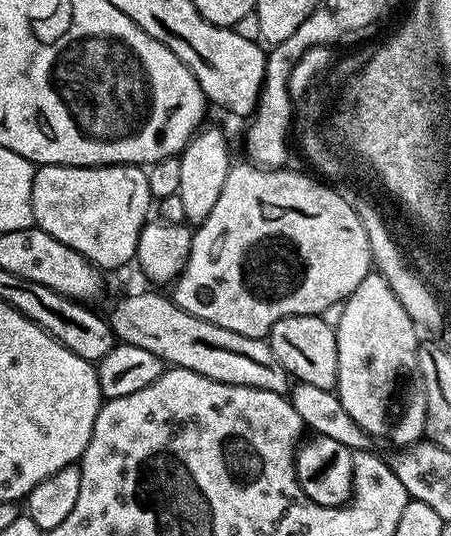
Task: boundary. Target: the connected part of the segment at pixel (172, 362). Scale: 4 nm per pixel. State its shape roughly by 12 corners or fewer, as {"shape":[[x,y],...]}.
{"shape":[[162,293],[105,310],[123,345],[220,383],[285,394],[269,340]]}

